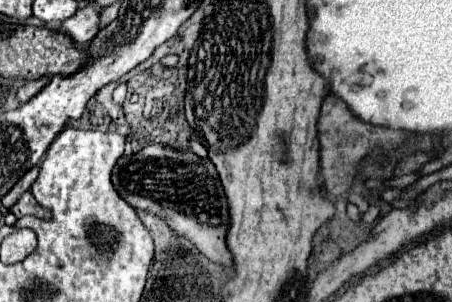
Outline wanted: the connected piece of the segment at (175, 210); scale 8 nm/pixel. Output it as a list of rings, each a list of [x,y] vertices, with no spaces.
[[[152,144],[138,154],[122,156],[112,170],[112,184],[130,206],[164,218],[172,230],[192,240],[206,258],[230,270],[234,268],[226,246],[226,228],[230,226],[228,202],[218,172],[208,158],[202,160],[194,152]]]

